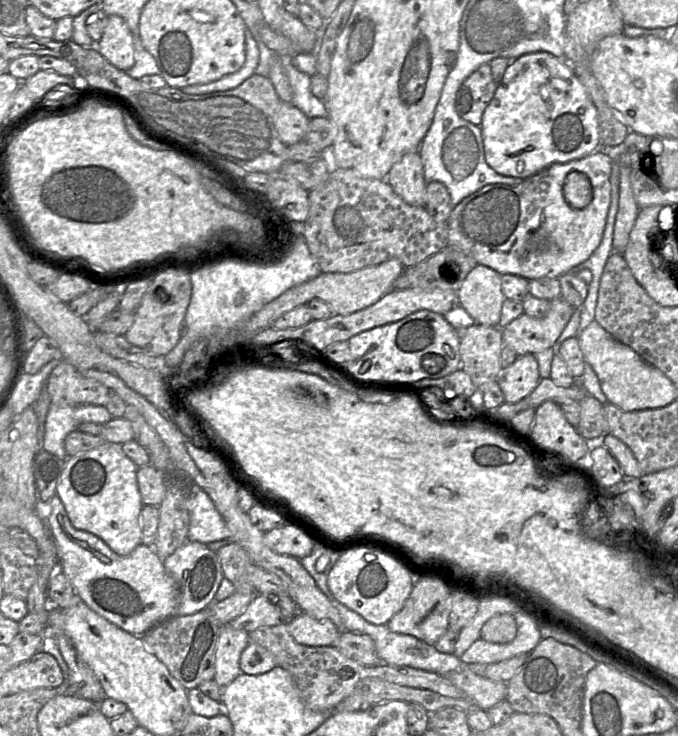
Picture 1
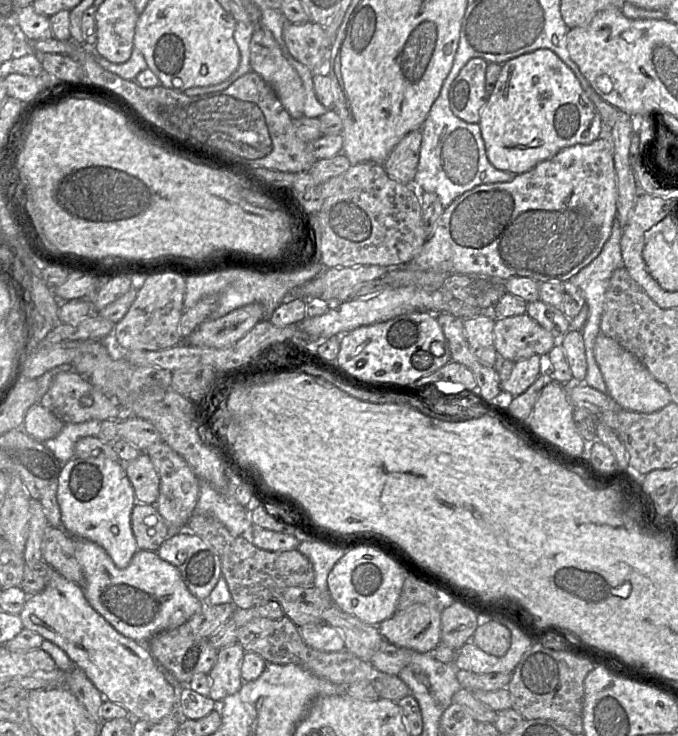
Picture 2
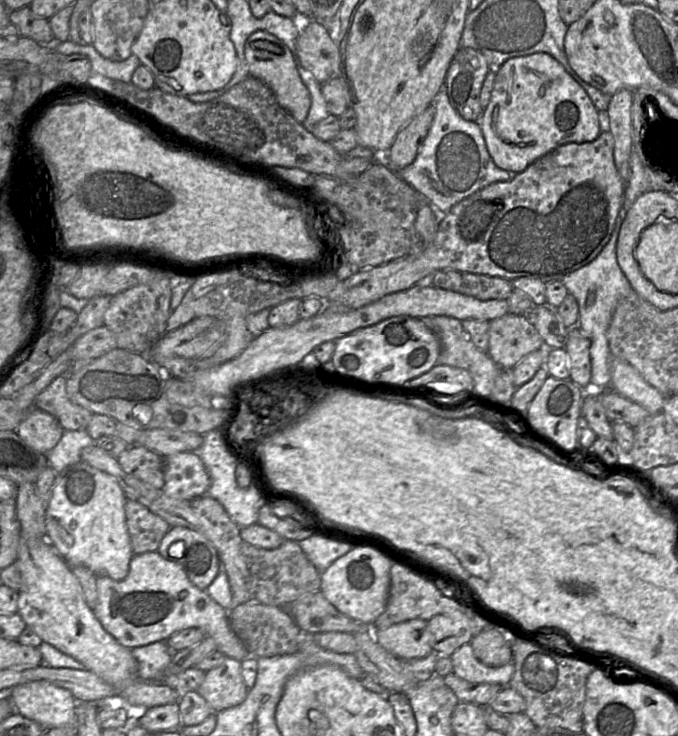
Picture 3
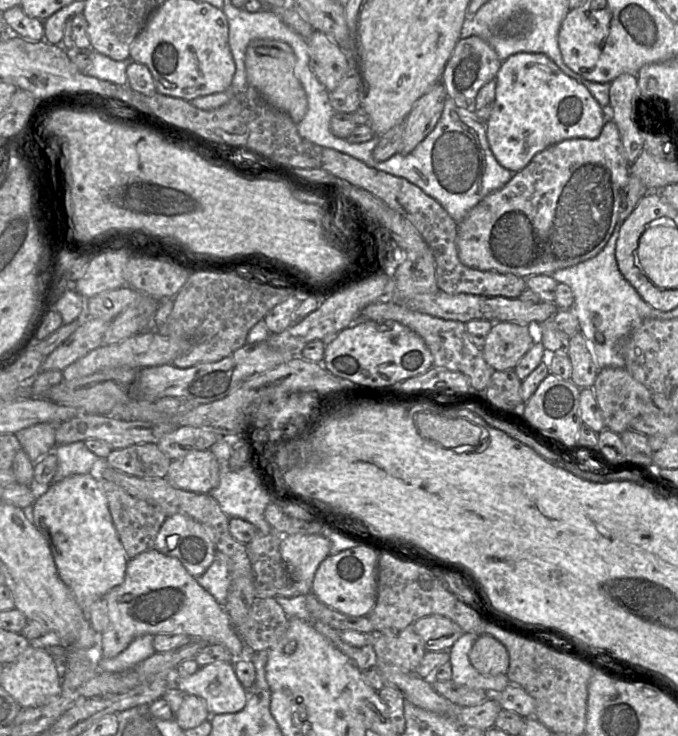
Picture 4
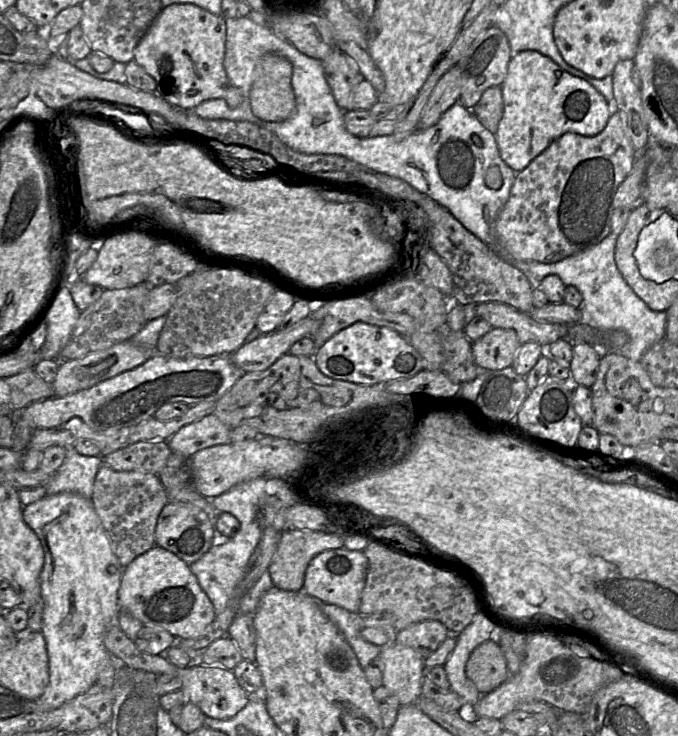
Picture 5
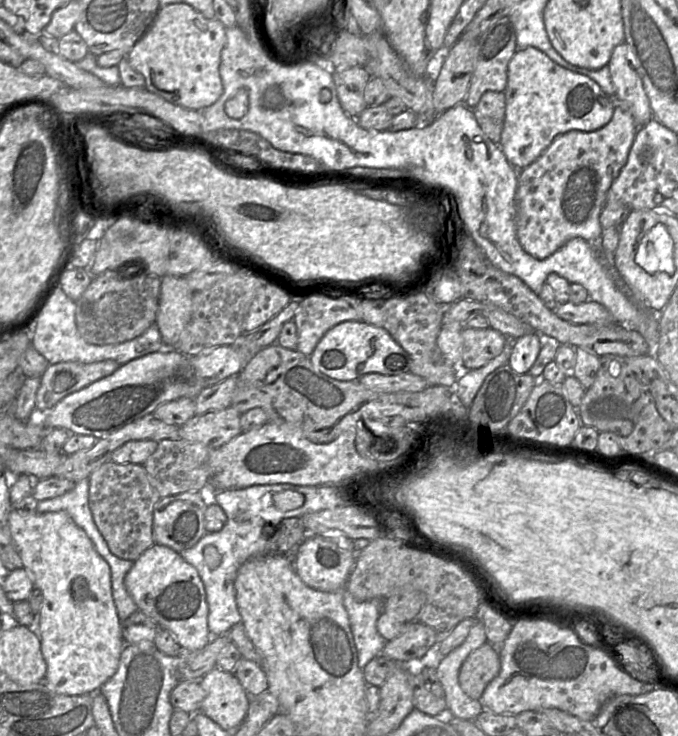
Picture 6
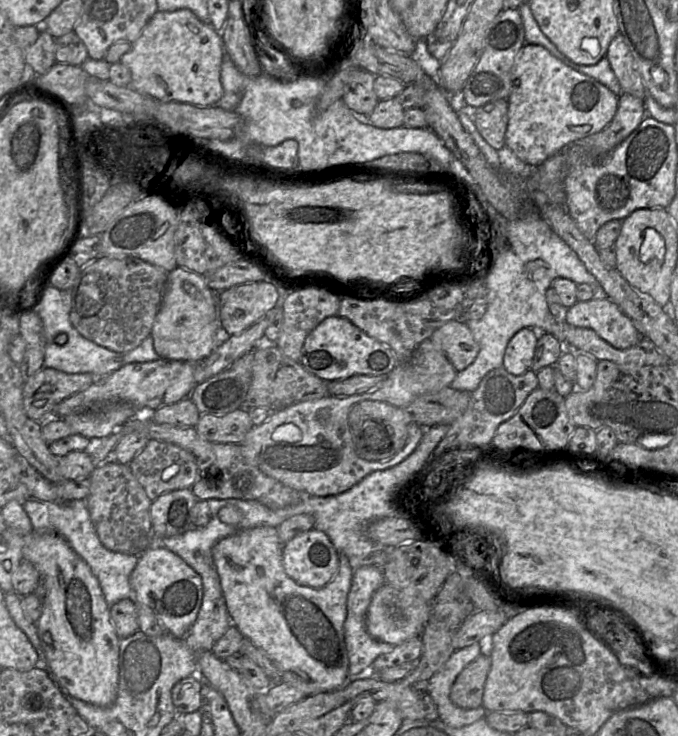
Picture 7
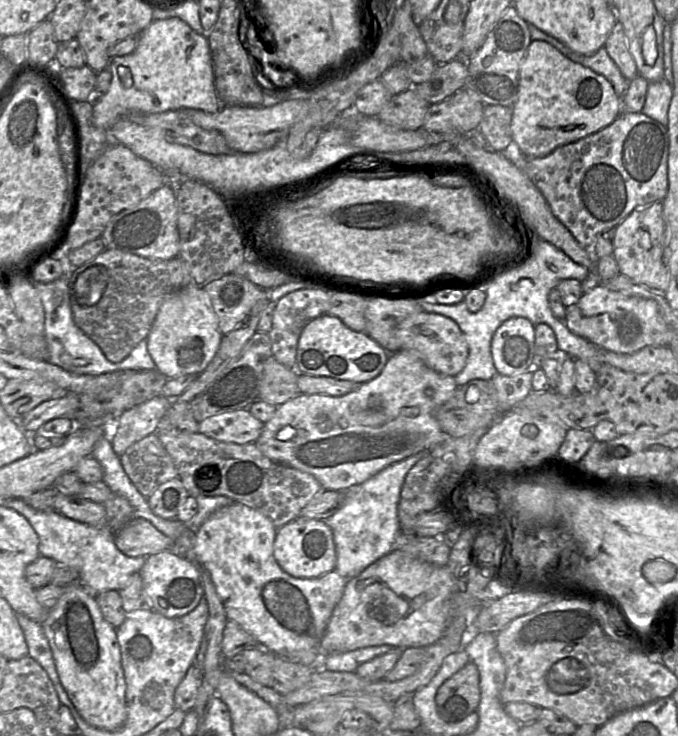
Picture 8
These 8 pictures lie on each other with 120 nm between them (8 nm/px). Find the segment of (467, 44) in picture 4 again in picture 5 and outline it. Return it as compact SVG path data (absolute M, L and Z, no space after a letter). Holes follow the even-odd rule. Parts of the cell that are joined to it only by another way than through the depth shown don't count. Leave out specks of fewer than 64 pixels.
M496 26L484 30L456 64L461 74L461 93L458 102L466 109L472 110L486 89L501 87L511 57L512 52L505 34Z

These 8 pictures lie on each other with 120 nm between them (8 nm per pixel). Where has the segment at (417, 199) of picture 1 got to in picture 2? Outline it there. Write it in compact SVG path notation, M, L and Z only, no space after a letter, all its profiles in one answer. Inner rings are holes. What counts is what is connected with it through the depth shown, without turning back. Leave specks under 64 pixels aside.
M421 130L406 134L391 150L383 163L387 175L404 185L413 185L422 141Z

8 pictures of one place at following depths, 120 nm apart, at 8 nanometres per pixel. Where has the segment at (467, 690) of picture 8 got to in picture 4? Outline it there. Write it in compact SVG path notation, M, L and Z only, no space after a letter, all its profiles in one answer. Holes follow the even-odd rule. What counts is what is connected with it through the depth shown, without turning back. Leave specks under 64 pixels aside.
M482 634L476 639L470 650L469 660L484 676L507 674L510 664L506 647L488 634Z

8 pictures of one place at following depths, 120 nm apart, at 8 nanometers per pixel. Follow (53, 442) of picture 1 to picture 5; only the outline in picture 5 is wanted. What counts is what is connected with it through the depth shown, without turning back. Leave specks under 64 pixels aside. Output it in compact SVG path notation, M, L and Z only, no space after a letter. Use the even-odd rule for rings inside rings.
M73 447L67 448L63 464L46 485L46 495L70 492L91 499L95 477L102 464L102 456L84 456Z

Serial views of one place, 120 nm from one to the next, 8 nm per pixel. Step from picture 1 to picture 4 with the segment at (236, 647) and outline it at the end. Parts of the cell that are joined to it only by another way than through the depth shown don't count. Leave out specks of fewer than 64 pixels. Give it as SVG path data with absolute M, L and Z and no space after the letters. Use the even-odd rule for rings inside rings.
M233 662L200 667L187 677L173 677L173 685L184 695L201 698L210 715L236 713L246 705L249 692L238 680Z

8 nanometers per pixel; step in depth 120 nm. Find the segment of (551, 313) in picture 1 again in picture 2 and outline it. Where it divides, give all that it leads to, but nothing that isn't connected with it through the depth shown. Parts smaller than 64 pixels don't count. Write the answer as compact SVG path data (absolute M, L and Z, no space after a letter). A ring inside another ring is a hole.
M526 313L495 319L493 333L497 354L513 363L548 354L554 346L553 335Z

